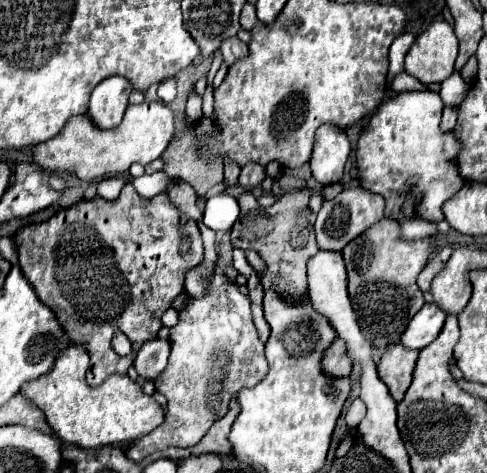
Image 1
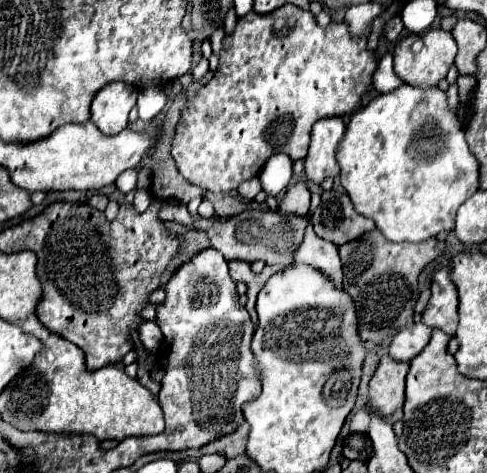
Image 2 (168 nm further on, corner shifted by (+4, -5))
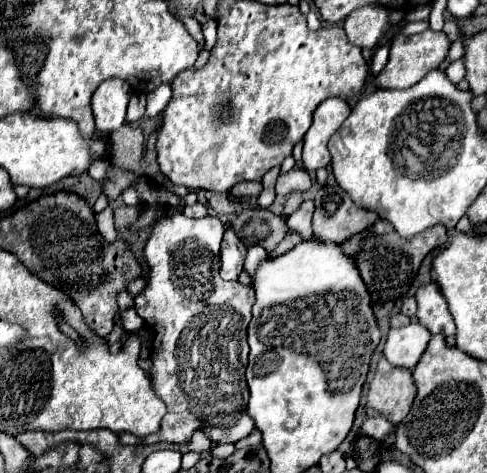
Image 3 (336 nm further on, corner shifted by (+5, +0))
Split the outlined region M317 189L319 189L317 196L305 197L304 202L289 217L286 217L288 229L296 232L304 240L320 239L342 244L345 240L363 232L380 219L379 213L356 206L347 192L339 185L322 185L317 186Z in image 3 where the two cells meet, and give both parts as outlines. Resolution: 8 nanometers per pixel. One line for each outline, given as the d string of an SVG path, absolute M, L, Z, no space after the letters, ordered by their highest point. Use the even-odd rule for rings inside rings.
M322 185L317 186L317 189L317 196L312 196L316 206L312 229L322 241L342 244L380 219L379 213L356 206L339 185Z
M305 197L304 202L286 217L288 229L294 231L304 240L318 239L312 229L312 219L316 206L312 197Z

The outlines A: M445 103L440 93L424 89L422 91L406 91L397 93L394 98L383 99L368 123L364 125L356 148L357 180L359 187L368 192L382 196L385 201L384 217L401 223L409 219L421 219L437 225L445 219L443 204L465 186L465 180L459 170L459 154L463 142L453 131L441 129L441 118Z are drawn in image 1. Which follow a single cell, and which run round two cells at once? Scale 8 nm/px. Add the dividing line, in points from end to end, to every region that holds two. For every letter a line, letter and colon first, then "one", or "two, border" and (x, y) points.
A: one

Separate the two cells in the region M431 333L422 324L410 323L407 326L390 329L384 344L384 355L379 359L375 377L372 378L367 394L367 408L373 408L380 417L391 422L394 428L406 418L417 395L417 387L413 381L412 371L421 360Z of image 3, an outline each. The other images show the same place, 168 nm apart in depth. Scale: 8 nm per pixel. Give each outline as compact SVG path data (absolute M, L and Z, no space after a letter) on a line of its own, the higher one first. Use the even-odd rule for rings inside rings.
M418 323L390 329L384 344L383 357L392 366L413 371L427 349L431 337L429 330Z
M381 357L374 376L367 394L367 408L373 408L395 428L409 414L417 395L412 371L392 366Z

